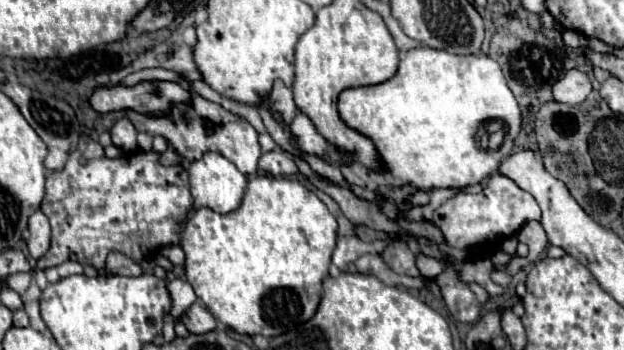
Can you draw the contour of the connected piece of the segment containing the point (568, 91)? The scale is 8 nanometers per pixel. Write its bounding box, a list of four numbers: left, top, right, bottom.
[553,69,591,105]

